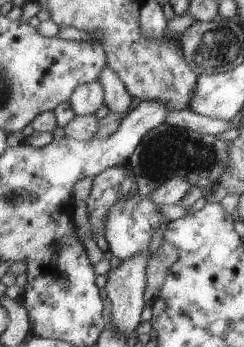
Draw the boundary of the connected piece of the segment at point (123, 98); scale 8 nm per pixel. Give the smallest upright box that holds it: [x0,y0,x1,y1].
[100,64,134,118]

